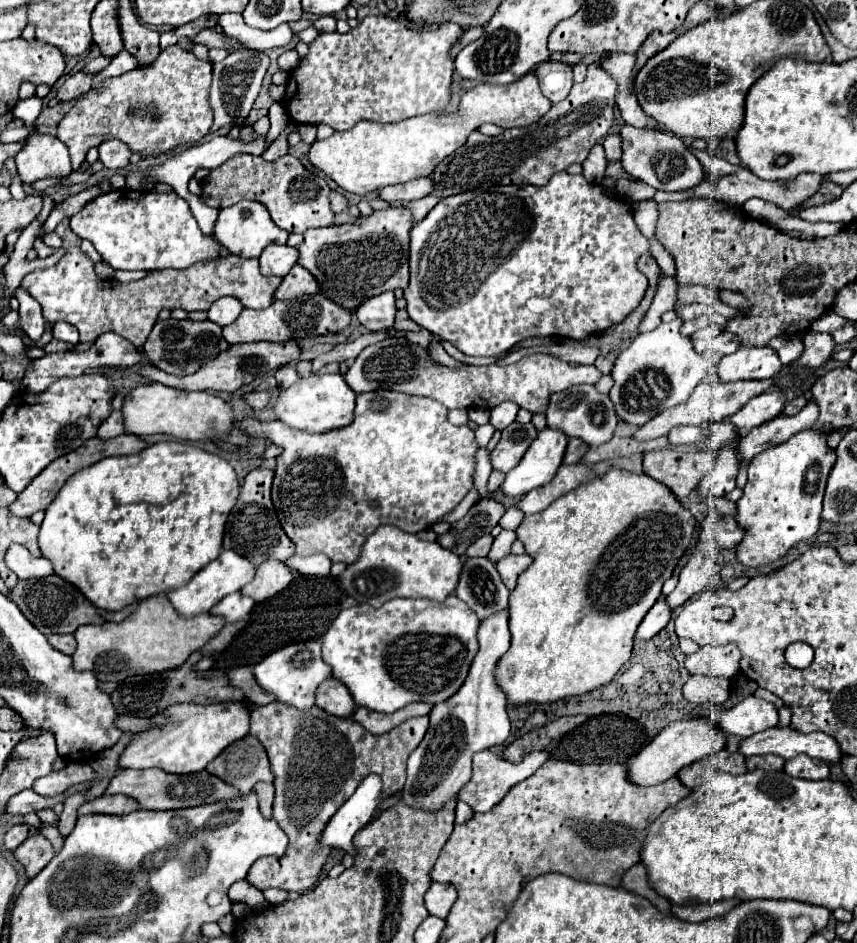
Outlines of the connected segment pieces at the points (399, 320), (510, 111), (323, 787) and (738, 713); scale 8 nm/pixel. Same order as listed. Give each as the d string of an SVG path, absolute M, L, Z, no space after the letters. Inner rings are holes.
M398 309L396 313L396 321L394 321L394 329L404 329L404 331L420 331L420 327L408 317L406 309Z
M526 73L512 85L478 83L460 99L460 109L448 115L420 115L398 123L362 121L348 131L336 131L330 139L314 141L308 153L312 165L322 169L330 179L350 193L370 193L386 185L408 183L412 179L428 177L434 167L458 147L462 147L472 131L482 123L500 127L528 127L536 123L552 103L542 95L534 73Z
M274 701L264 707L252 709L250 735L254 735L264 745L264 749L270 757L272 773L274 773L276 797L274 797L272 815L278 821L278 825L282 827L282 831L288 835L290 847L284 857L258 859L246 875L250 885L254 885L258 889L278 887L278 889L300 891L300 893L310 889L318 881L322 865L326 863L328 853L330 853L330 849L318 847L318 837L320 837L320 831L326 827L328 819L336 813L336 807L340 807L348 797L352 797L352 793L356 791L360 781L370 773L378 773L382 777L382 781L386 785L386 797L400 791L406 781L406 759L420 745L420 741L426 735L426 729L428 729L428 717L412 717L412 719L404 721L402 725L394 727L392 731L388 731L386 735L376 737L376 735L368 733L356 721L328 715L326 711L322 711L318 707L312 707L308 711L298 711L290 705Z
M746 697L732 709L722 711L716 724L720 725L726 733L740 735L746 739L768 727L776 727L778 719L780 719L778 709L772 703L758 697Z

